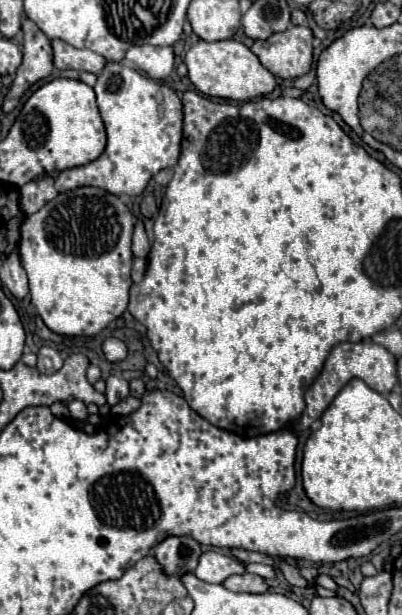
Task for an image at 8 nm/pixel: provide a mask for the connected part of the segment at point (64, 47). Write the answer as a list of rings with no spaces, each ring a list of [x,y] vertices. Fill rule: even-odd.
[[[58,39],[52,41],[52,49],[54,49],[56,69],[76,69],[76,71],[88,71],[88,73],[98,75],[106,65],[102,55],[92,53],[90,49],[76,49]]]

